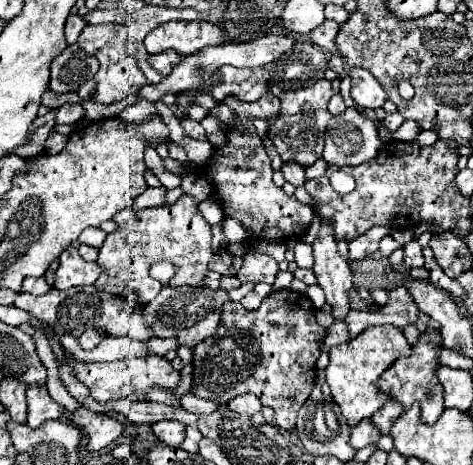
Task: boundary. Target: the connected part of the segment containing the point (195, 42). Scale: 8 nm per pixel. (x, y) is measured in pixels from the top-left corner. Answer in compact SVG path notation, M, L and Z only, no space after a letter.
M166 22L154 28L144 44L150 54L176 50L182 56L190 56L204 46L216 46L224 42L220 26L210 22Z

